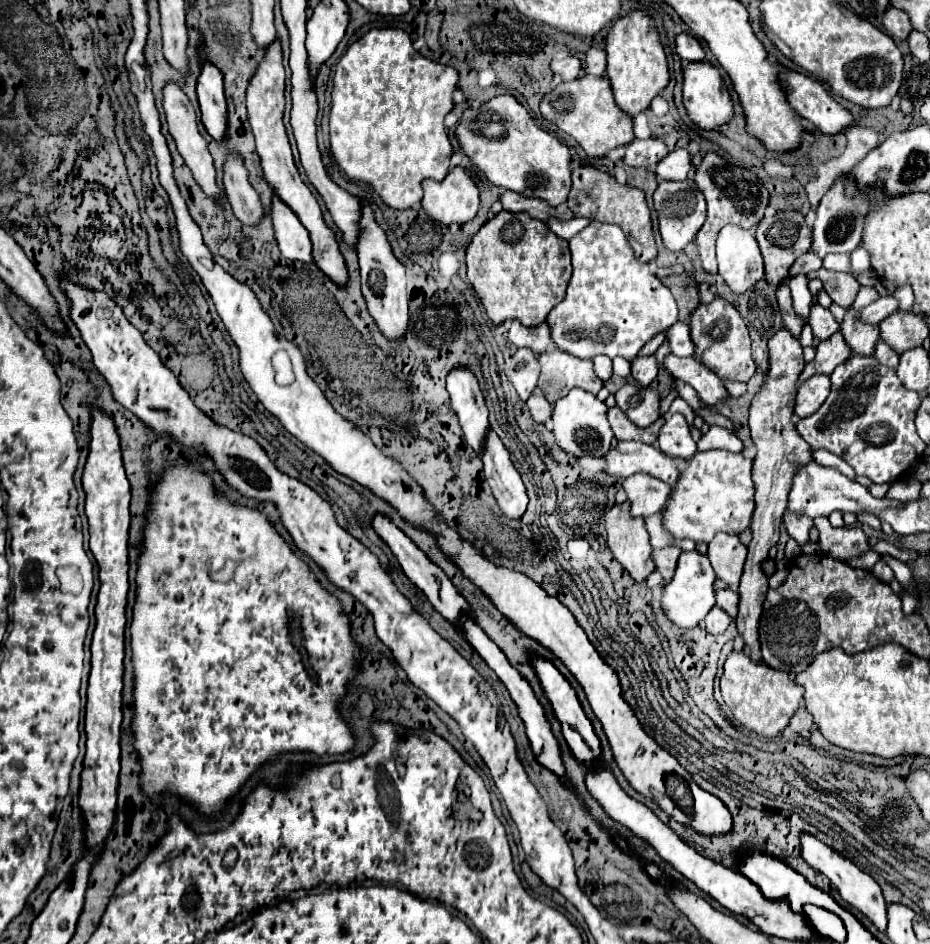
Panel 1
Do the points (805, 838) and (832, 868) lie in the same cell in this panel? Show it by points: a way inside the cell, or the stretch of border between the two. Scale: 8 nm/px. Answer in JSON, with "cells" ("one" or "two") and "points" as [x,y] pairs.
{"cells":"one","points":[[821,853]]}

